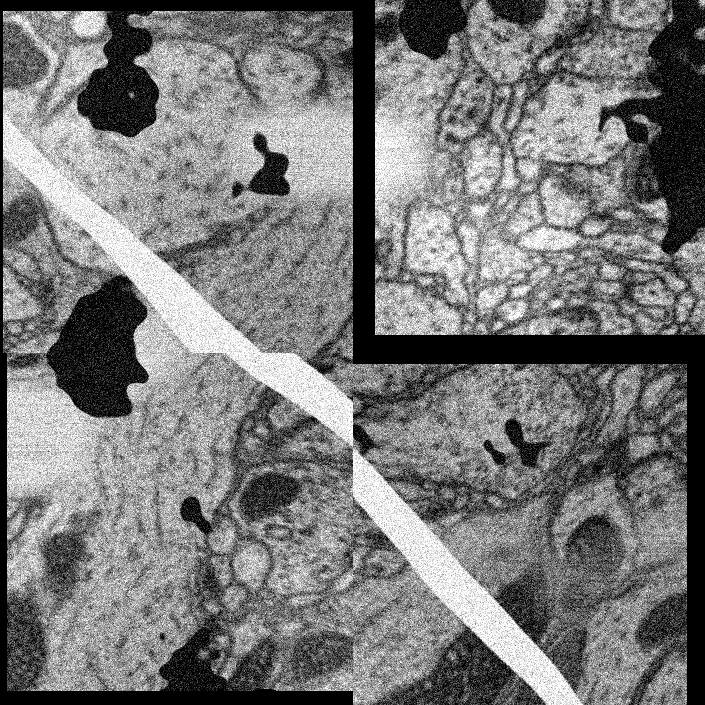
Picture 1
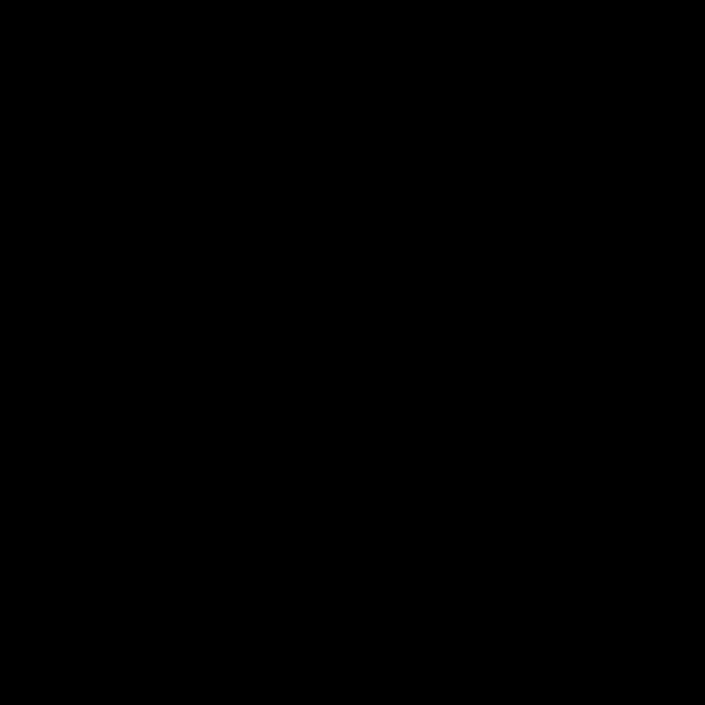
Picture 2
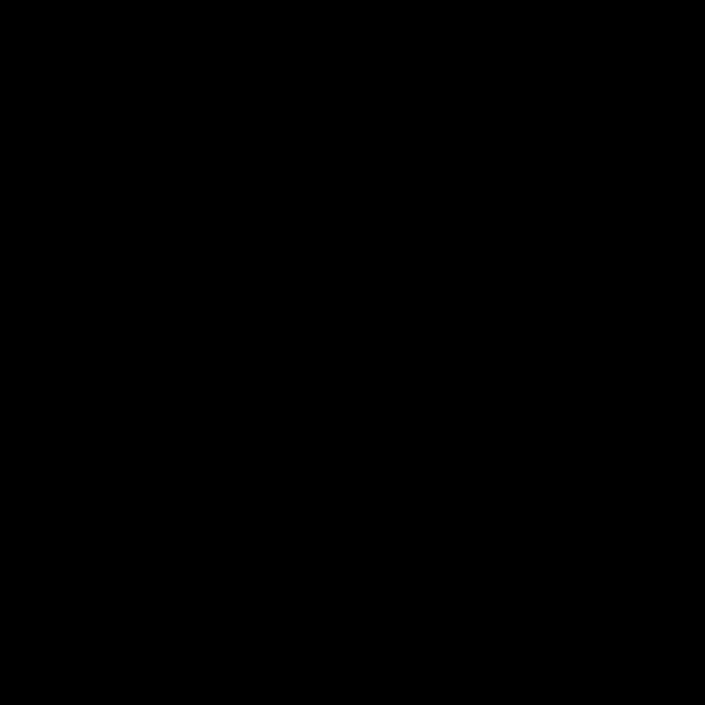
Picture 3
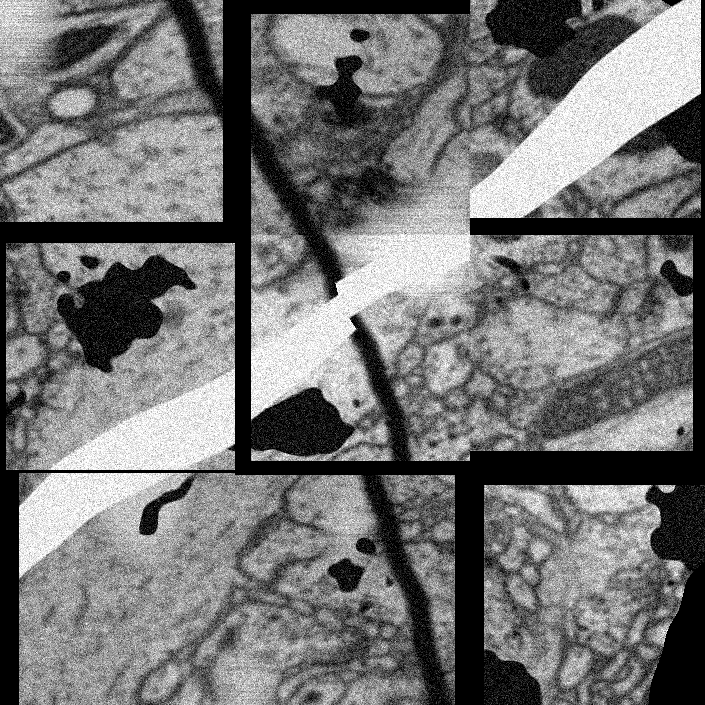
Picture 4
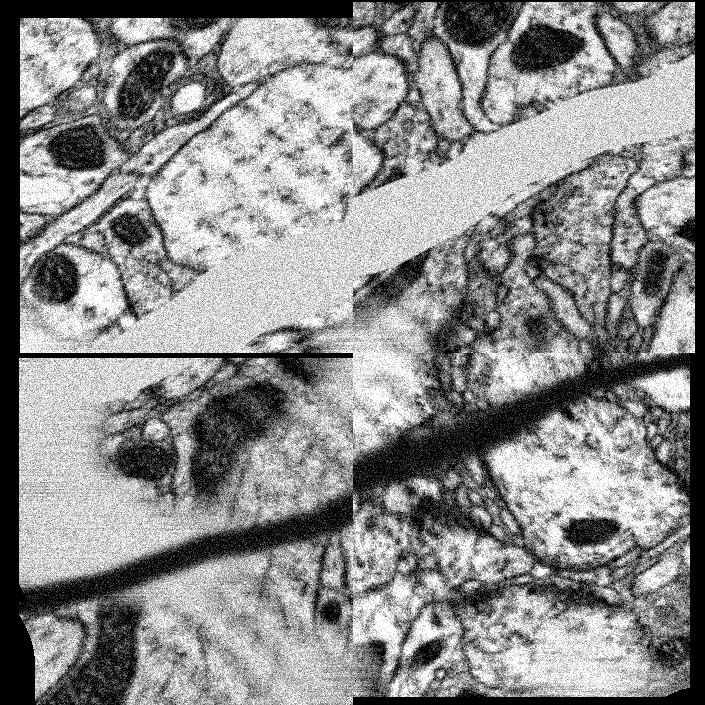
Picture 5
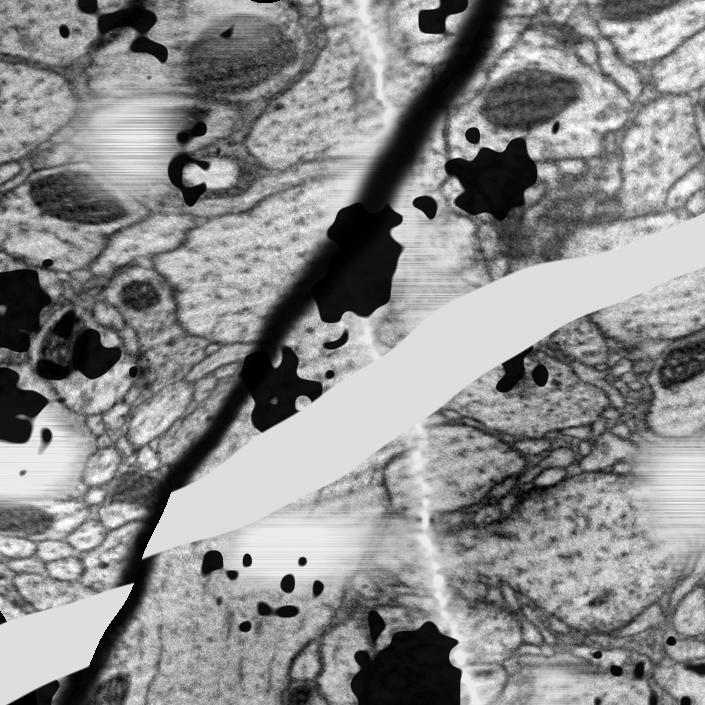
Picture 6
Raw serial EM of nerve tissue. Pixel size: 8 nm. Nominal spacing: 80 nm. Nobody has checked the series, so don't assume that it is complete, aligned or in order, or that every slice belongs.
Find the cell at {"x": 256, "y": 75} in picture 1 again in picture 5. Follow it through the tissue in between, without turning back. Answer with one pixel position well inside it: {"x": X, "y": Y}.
{"x": 368, "y": 90}

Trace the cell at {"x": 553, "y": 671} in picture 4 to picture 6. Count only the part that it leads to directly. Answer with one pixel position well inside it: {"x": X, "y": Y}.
{"x": 689, "y": 618}

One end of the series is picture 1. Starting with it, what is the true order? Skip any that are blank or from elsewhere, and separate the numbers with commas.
1, 4, 6, 5

